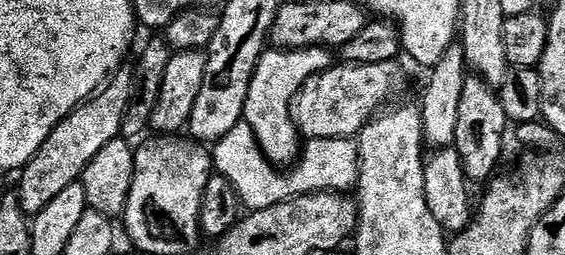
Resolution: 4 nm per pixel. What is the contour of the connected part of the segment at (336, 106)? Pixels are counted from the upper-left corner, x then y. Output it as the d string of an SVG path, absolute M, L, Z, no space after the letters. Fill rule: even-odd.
M338 62L328 70L310 76L294 98L292 111L299 133L306 140L344 140L357 137L387 107L386 99L402 80L398 66L394 62L376 66Z

